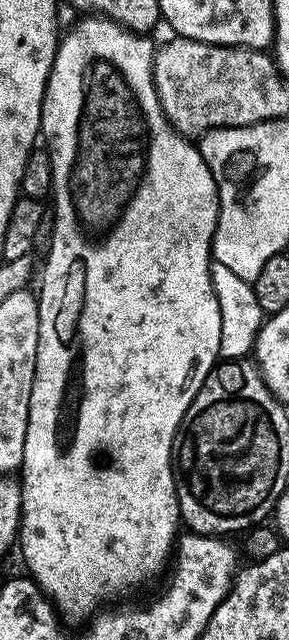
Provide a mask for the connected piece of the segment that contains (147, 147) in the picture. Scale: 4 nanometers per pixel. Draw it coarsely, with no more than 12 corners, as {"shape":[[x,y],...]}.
{"shape":[[60,35],[19,471],[62,619],[166,573],[220,212],[155,46]]}

